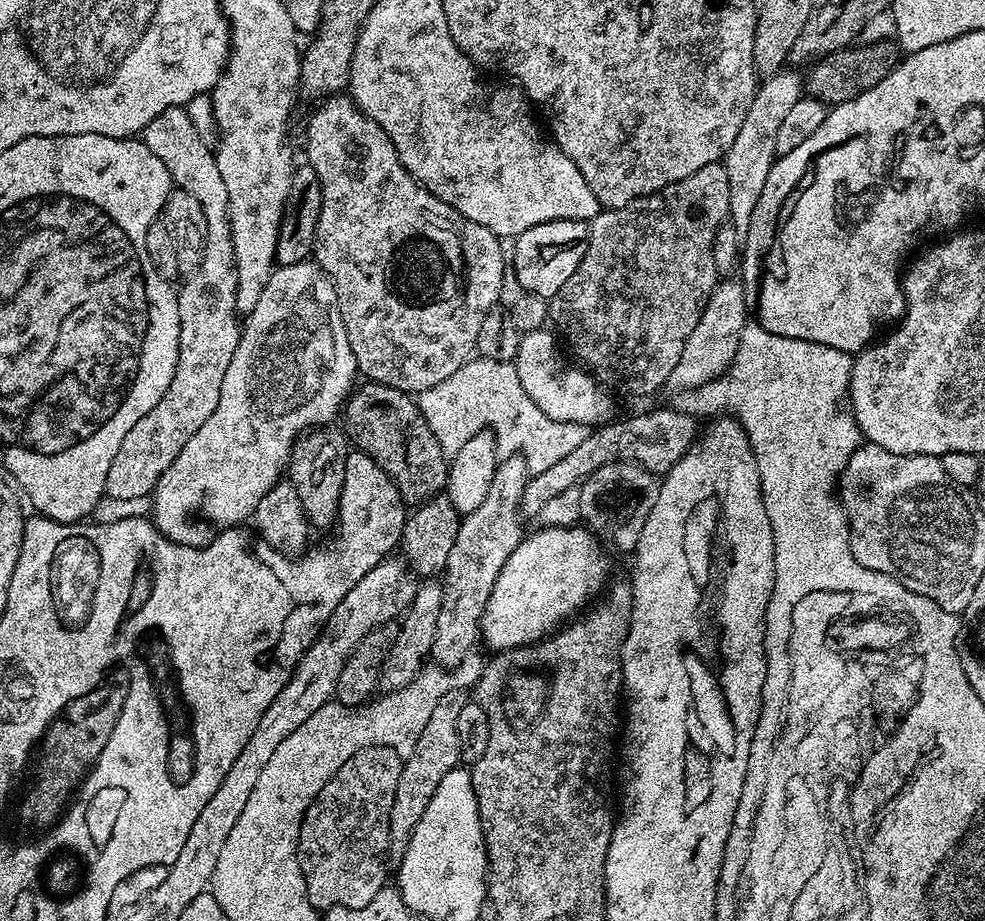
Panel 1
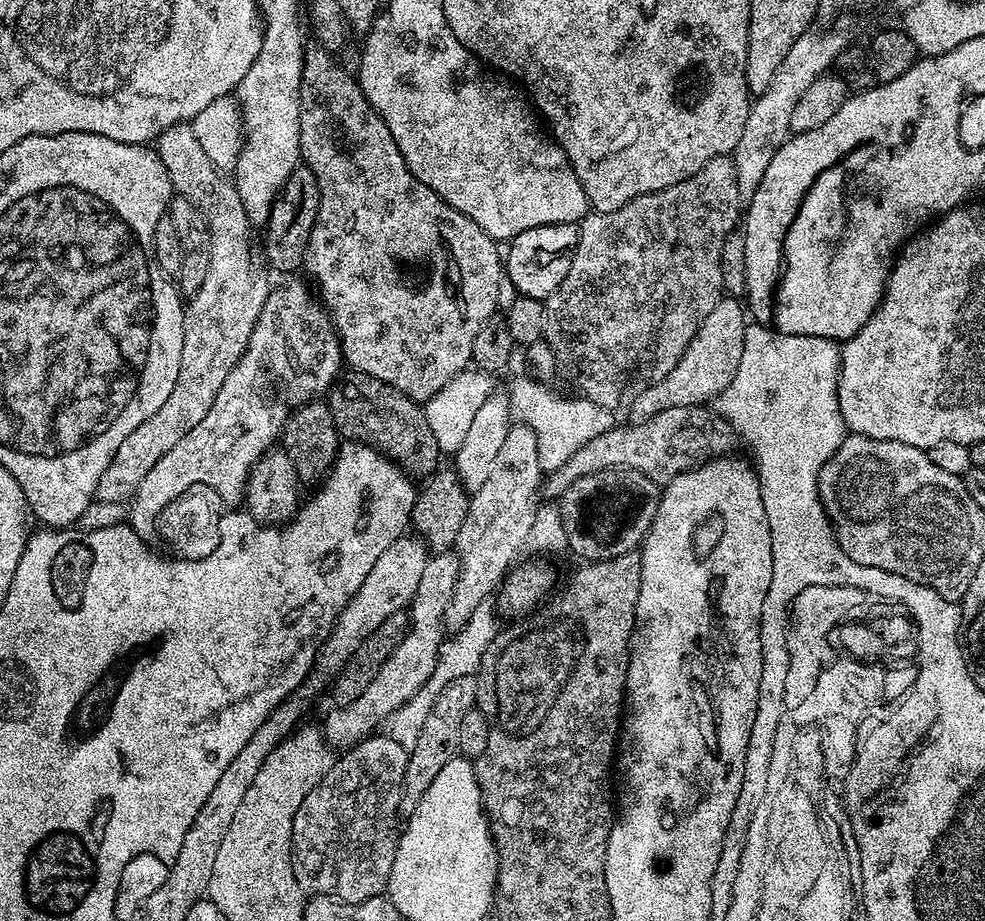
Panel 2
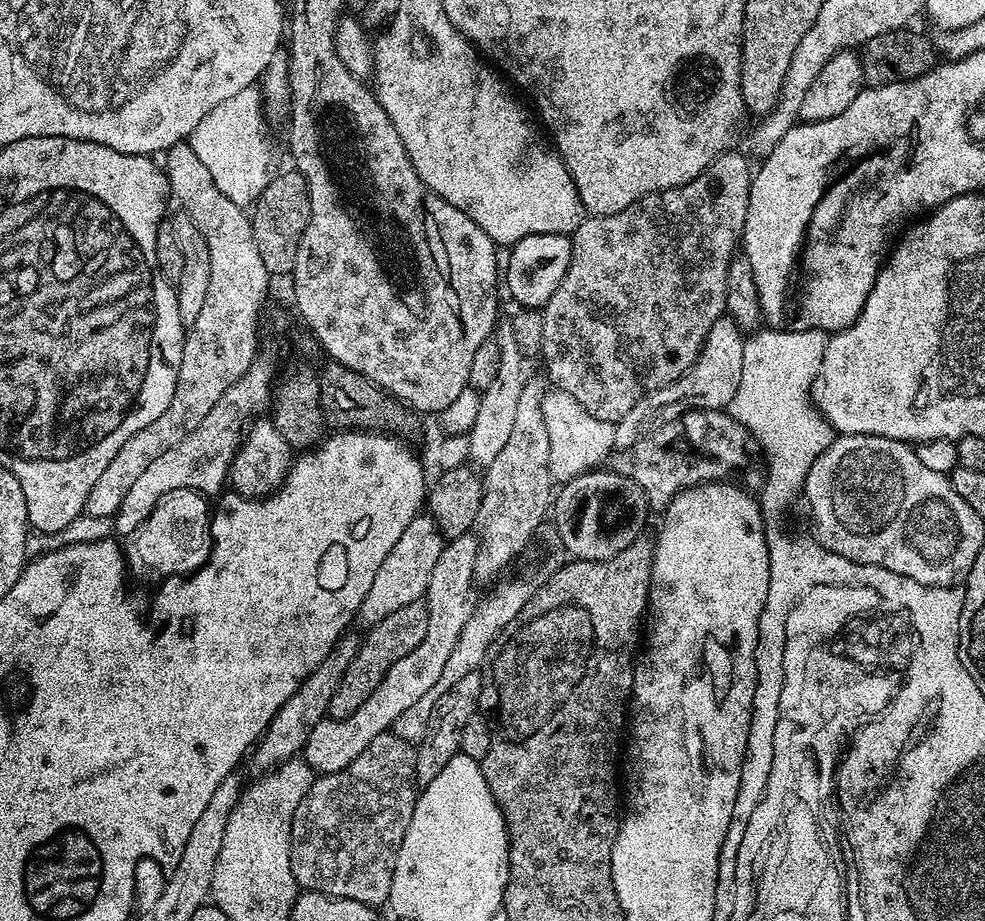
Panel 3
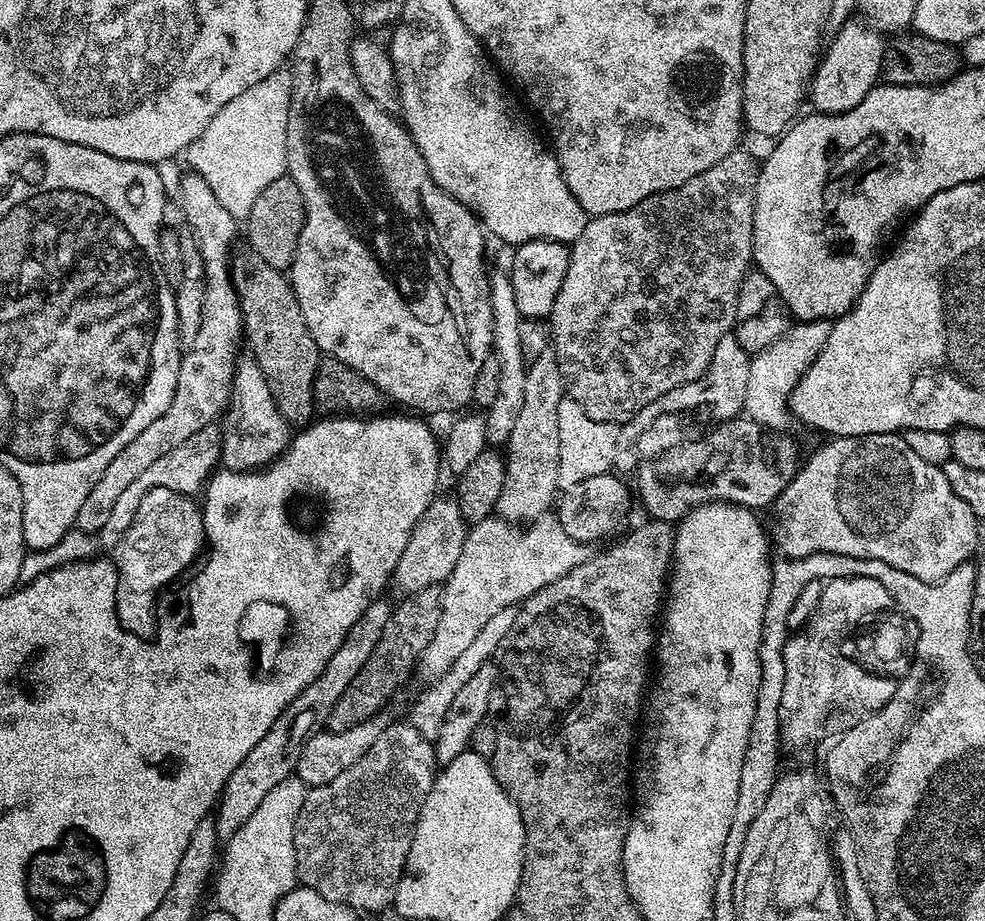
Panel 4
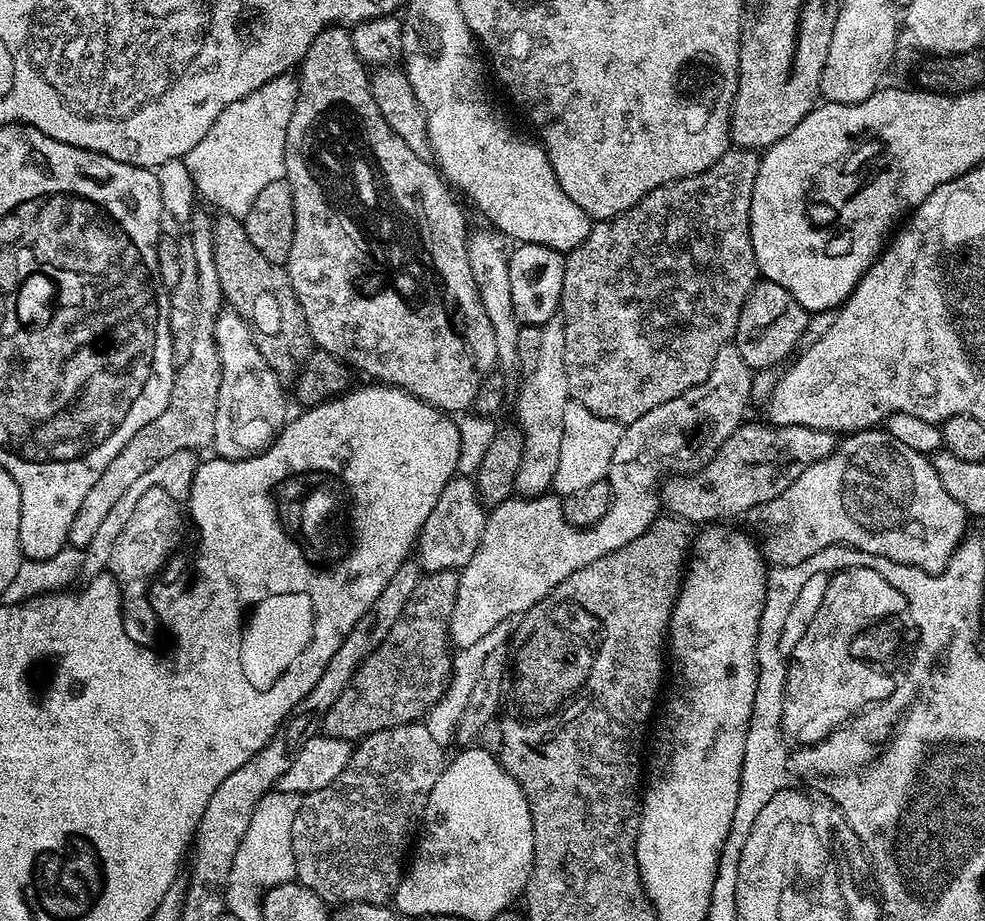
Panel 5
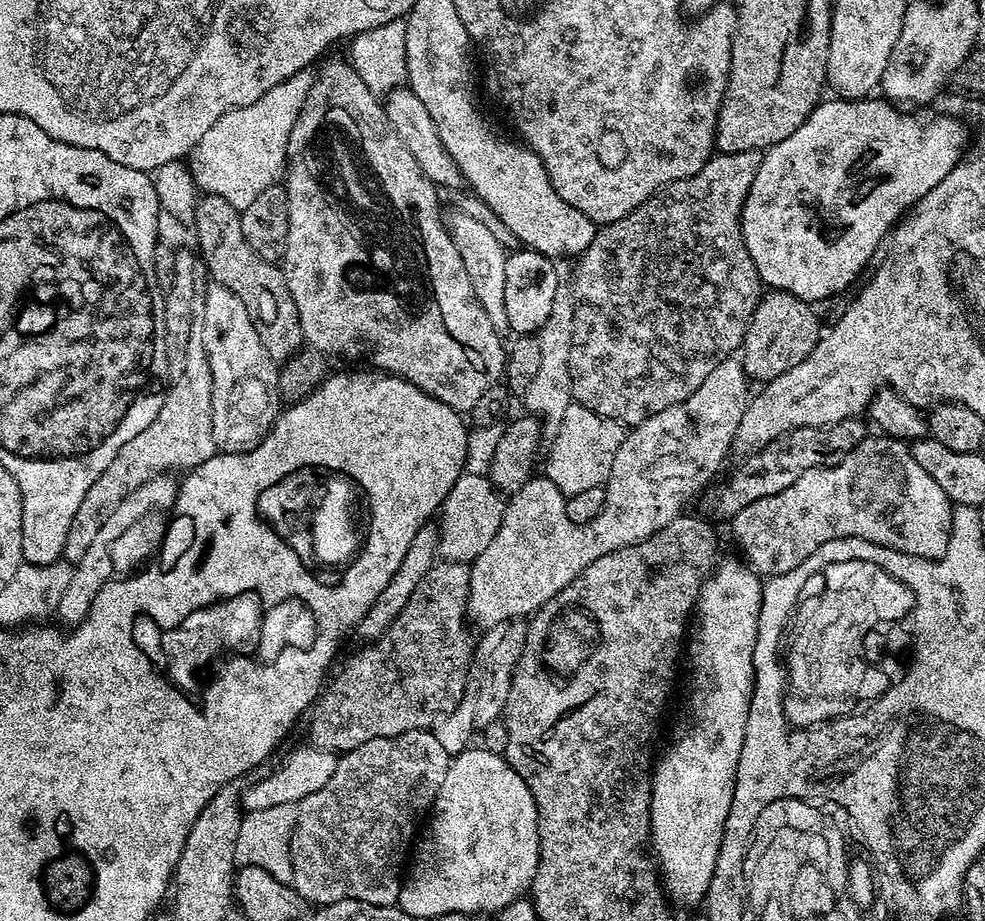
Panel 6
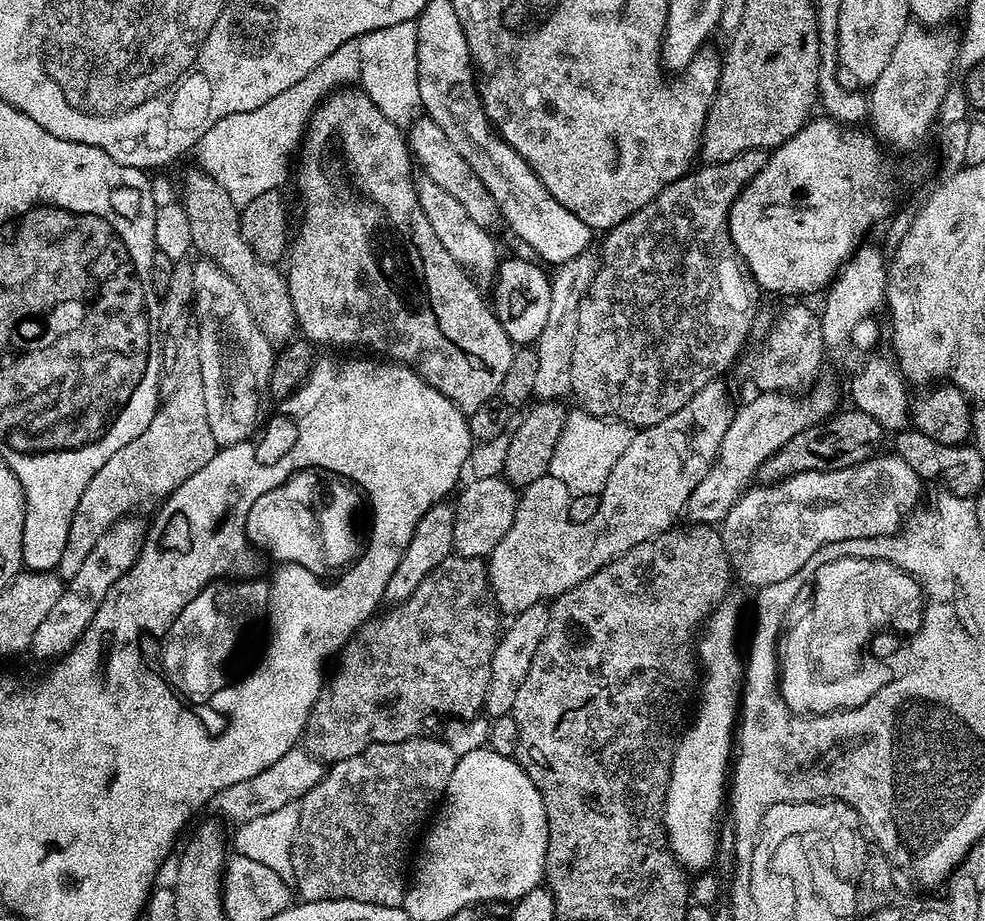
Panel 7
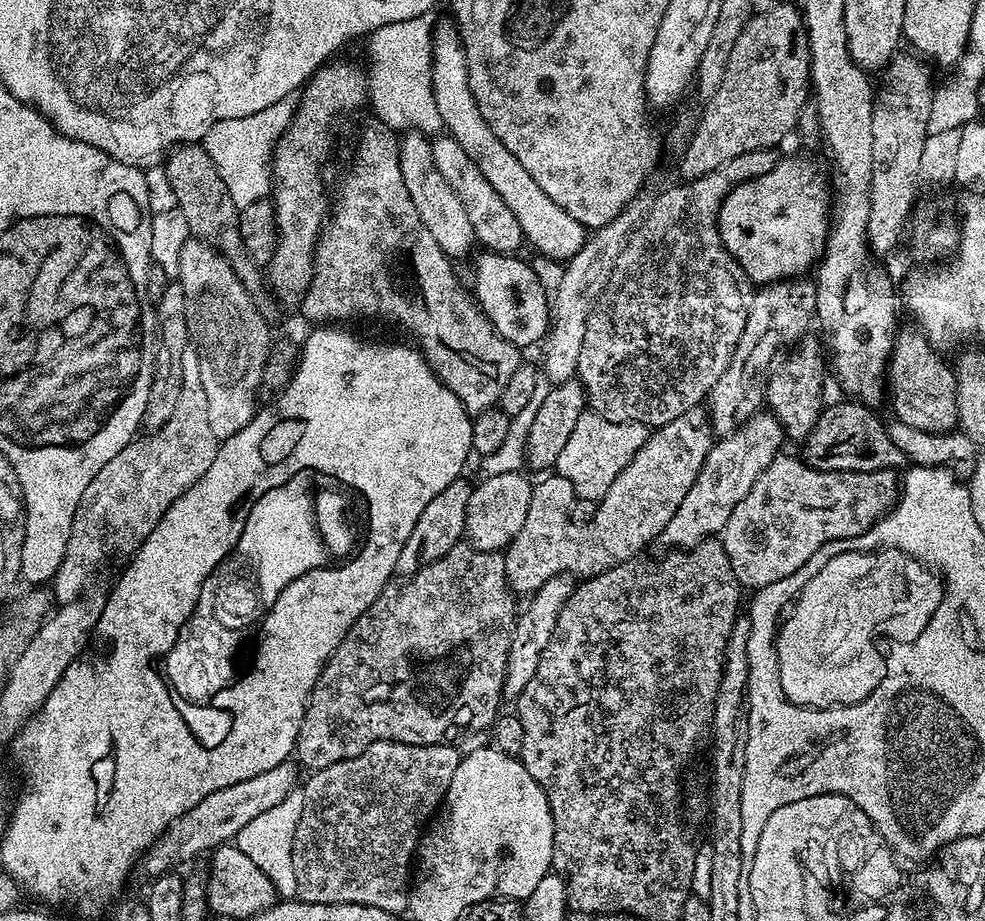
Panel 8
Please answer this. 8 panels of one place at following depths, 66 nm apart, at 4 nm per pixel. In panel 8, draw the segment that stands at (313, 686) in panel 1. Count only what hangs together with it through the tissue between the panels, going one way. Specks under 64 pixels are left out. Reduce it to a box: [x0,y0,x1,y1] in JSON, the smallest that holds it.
[464,471,533,552]

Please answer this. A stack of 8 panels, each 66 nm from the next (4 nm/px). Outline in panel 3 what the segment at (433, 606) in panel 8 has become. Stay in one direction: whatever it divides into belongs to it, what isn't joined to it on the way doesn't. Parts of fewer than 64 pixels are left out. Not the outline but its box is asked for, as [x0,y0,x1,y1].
[328,599,428,720]

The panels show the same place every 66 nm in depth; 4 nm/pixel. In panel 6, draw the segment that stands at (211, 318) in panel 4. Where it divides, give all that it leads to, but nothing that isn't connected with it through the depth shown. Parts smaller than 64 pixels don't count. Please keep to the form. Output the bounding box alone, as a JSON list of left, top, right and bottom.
[63,322,217,562]

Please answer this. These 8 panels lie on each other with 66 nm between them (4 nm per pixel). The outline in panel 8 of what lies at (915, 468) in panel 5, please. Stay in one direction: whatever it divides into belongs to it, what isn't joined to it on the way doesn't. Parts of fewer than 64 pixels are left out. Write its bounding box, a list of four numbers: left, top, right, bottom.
[722,454,902,590]

